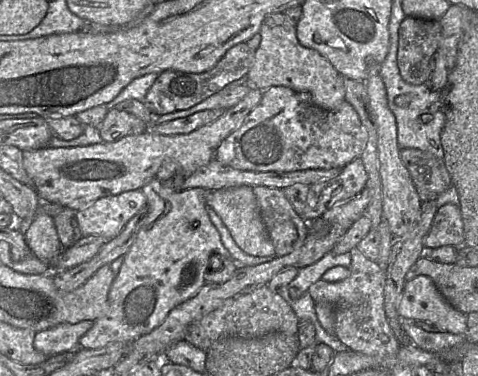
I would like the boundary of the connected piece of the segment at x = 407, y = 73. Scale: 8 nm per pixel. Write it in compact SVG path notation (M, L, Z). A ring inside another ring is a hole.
M406 16L398 32L397 66L403 80L421 85L427 80L429 64L441 39L439 19Z

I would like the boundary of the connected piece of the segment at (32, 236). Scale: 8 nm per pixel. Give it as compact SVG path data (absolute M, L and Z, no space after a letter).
M35 215L29 228L23 234L33 255L52 266L63 251L52 216Z

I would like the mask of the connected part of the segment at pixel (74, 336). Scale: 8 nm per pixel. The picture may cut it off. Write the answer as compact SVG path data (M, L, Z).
M83 320L75 324L60 323L37 331L34 336L34 347L47 356L76 350L79 347L79 339L93 326L93 322Z

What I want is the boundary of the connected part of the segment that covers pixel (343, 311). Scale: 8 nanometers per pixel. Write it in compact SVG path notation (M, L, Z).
M357 247L349 253L349 276L339 282L320 279L310 286L309 293L315 303L328 302L334 306L334 334L349 350L375 358L396 357L402 343L393 334L384 309L384 267L368 259Z

